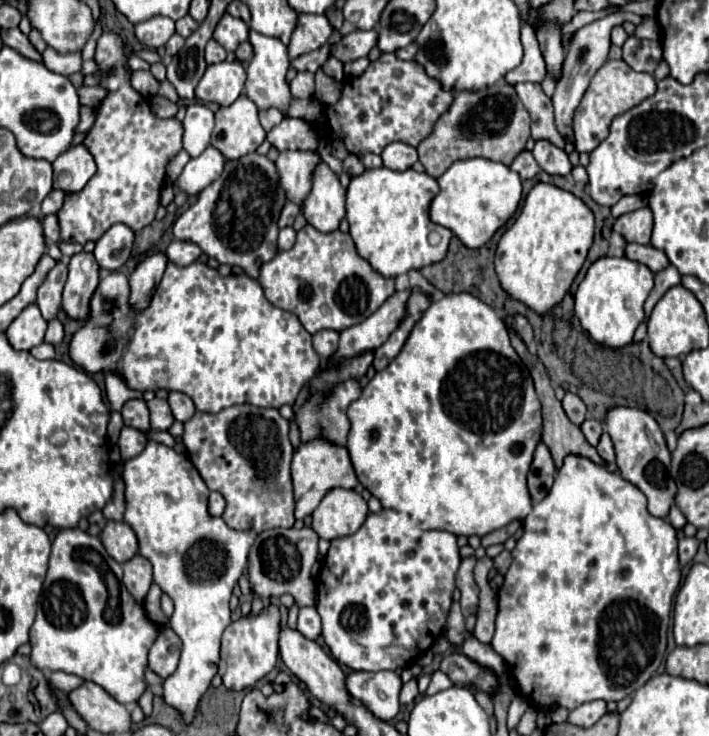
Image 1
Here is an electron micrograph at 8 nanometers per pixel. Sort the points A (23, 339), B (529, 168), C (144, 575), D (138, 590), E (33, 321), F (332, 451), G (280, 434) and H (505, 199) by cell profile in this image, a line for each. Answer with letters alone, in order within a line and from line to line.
A E
B
C D
F
G
H

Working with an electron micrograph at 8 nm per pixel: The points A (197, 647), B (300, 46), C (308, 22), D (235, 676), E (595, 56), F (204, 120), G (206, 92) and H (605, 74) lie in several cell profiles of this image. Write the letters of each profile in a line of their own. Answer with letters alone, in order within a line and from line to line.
A
B C
D
E
F
G
H

